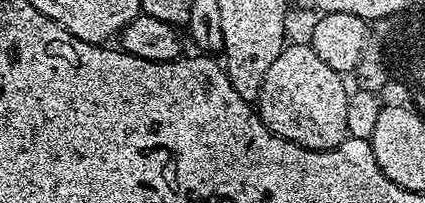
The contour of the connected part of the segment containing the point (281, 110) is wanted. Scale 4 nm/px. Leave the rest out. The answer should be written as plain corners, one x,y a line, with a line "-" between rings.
287,43
276,62
272,63
264,76
256,101
258,117
280,138
284,138
293,144
299,144
302,148
311,148
317,152
323,152
329,148
340,146
349,137
348,130
348,98
350,92
344,81
343,73
332,70
328,62
323,62
320,54
310,48
309,43

